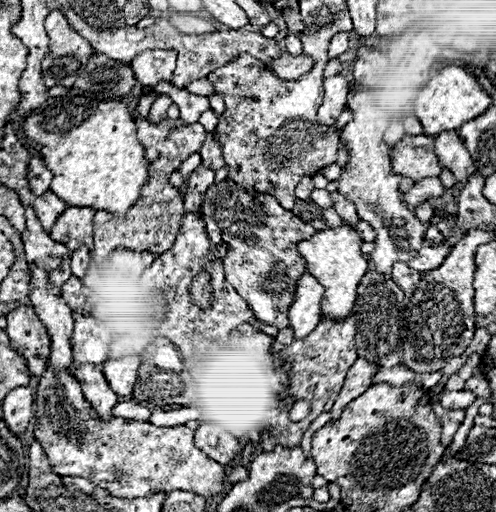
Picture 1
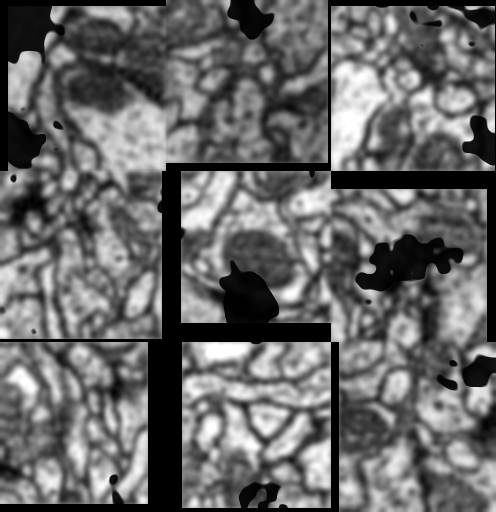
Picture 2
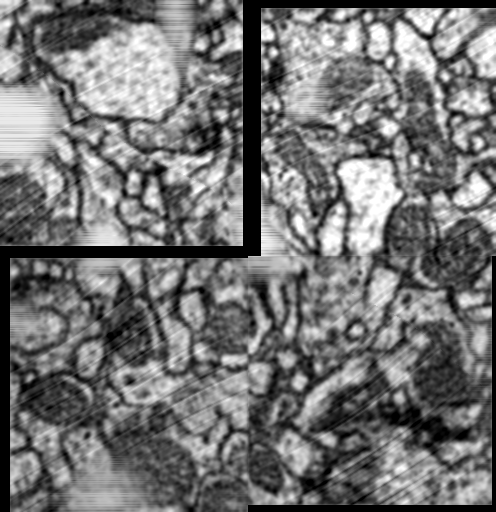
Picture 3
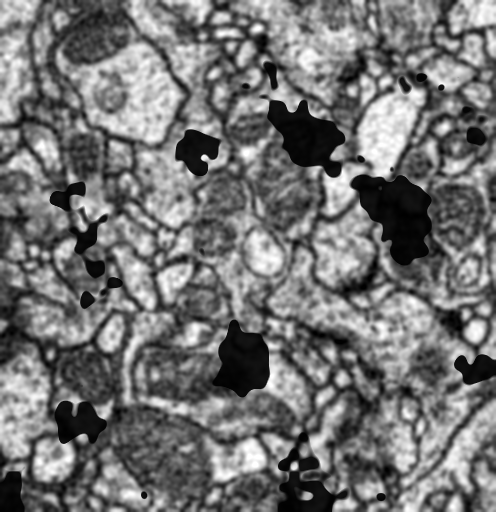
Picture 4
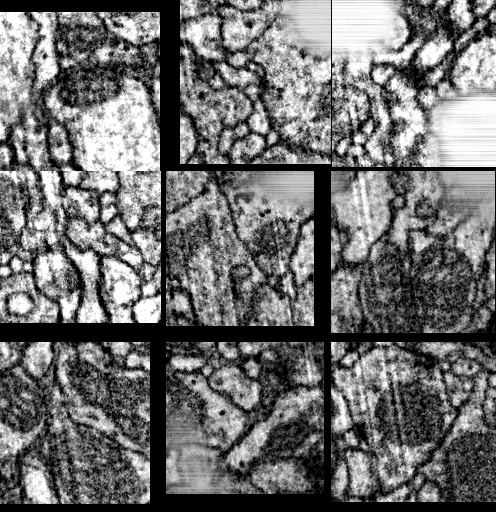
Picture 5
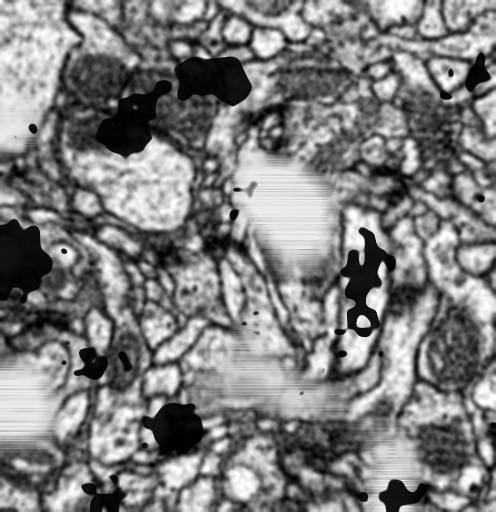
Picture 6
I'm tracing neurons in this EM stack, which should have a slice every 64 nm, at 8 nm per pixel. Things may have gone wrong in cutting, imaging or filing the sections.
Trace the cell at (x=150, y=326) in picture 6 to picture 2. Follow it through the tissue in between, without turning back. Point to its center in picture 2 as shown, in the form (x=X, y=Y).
(x=102, y=474)

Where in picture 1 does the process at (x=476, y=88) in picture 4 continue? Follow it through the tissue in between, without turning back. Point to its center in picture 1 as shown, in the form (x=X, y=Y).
(x=430, y=188)

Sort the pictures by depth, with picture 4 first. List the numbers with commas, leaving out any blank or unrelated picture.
4, 5, 1, 3, 2, 6

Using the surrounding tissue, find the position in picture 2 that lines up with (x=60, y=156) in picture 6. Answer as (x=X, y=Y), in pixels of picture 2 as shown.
(x=58, y=108)

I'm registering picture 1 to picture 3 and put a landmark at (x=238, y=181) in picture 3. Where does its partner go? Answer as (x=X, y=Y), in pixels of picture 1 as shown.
(x=203, y=285)

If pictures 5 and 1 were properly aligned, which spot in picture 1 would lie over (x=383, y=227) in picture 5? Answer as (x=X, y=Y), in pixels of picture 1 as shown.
(x=367, y=266)

